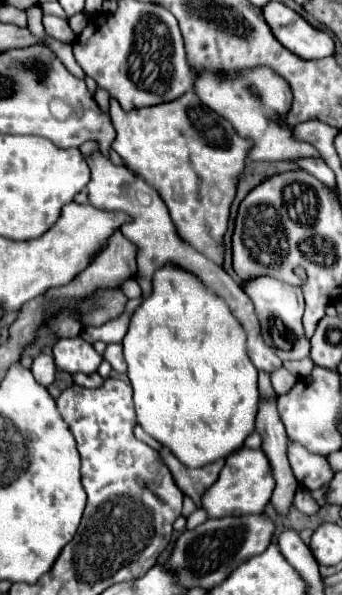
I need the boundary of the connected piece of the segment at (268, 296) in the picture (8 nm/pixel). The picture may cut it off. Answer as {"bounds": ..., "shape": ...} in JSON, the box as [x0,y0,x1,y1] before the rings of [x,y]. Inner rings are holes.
{"bounds":[245,277,311,361],"shape":[[[257,277],[253,281],[247,281],[245,283],[245,293],[251,297],[253,305],[255,305],[255,311],[257,311],[257,317],[261,321],[261,329],[263,329],[263,339],[269,347],[275,347],[273,341],[271,341],[271,325],[275,323],[275,319],[279,319],[287,329],[291,329],[295,335],[297,335],[297,341],[293,345],[291,351],[281,351],[275,347],[275,353],[285,361],[285,359],[305,359],[309,357],[311,353],[311,343],[309,339],[305,337],[305,331],[303,331],[303,323],[301,323],[301,317],[303,317],[303,309],[305,309],[305,303],[303,303],[303,295],[301,295],[301,289],[293,287],[293,285],[287,285],[283,281],[277,281],[273,277]]]}

